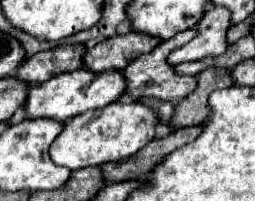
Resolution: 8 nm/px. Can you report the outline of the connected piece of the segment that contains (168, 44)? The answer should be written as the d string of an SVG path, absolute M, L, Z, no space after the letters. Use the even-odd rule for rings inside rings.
M189 28L189 30L181 32L181 34L175 34L173 38L165 40L165 42L161 42L161 46L157 46L153 52L143 54L143 56L139 56L137 60L133 60L133 62L123 70L125 80L127 80L127 94L131 94L135 100L139 100L139 98L143 98L143 96L153 96L153 98L171 100L171 102L173 102L173 100L179 102L181 98L189 96L189 94L197 88L197 76L177 76L177 74L175 74L175 68L167 64L167 56L169 56L171 50L181 48L183 44L187 44L195 34L197 34L197 30L195 30L195 28Z

